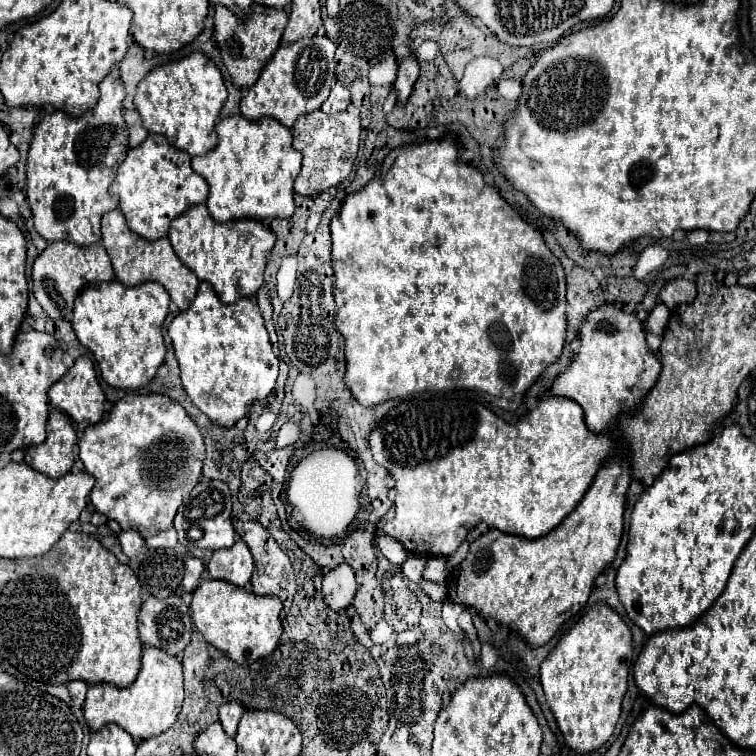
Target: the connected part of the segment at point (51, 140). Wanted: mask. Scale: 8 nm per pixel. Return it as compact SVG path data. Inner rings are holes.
M111 73L99 85L99 101L97 101L97 105L93 109L85 111L81 117L73 117L73 115L67 115L63 111L53 111L53 113L47 113L35 125L31 147L29 147L29 159L27 159L27 199L29 199L31 211L33 211L35 229L45 241L49 241L49 243L51 241L71 241L71 243L77 243L77 245L93 245L93 243L101 241L101 217L103 217L105 211L111 211L111 209L115 209L119 205L119 199L109 193L109 185L113 183L113 179L117 175L117 167L119 167L121 159L125 159L125 151L127 151L127 125L125 125L125 119L123 119L123 105L121 105L123 99L125 99L125 89L123 89L119 77L115 73Z

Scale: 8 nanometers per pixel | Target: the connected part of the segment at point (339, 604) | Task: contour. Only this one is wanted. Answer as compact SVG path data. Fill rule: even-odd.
M341 563L339 567L331 569L325 577L323 577L323 601L335 609L347 609L353 601L353 595L357 591L357 581L355 581L355 573L349 565Z

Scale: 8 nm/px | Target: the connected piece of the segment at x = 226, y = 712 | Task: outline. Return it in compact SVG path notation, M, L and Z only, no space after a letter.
M237 701L223 703L223 705L219 707L219 721L221 721L221 725L223 725L223 729L225 729L225 733L227 733L229 737L235 737L235 733L237 733L237 723L239 723L243 711L245 711L243 705L237 703Z

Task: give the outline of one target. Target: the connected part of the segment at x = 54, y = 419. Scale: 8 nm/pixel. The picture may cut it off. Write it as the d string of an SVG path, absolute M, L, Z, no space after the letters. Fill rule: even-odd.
M49 411L47 421L47 439L41 445L31 445L25 449L25 463L49 477L61 477L69 473L75 461L77 433L71 419L59 411Z

